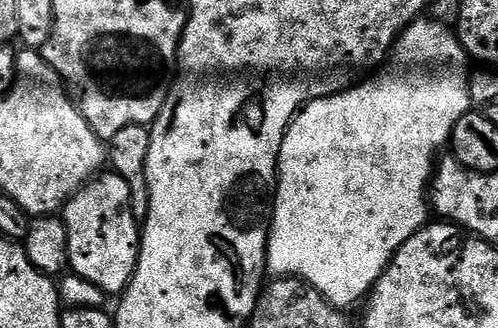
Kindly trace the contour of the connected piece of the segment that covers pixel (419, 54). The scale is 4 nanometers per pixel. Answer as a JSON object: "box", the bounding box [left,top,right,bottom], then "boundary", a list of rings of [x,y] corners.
{"box":[267,16,471,308],"boundary":[[[420,16],[404,28],[389,55],[389,61],[378,72],[372,73],[366,80],[350,86],[349,89],[342,90],[340,94],[319,98],[304,106],[291,121],[291,127],[287,129],[287,135],[281,144],[277,181],[273,187],[273,205],[269,210],[267,270],[280,278],[301,279],[333,306],[348,308],[347,306],[353,305],[354,302],[362,303],[385,272],[387,265],[391,263],[391,257],[401,248],[401,244],[405,244],[405,240],[409,240],[416,232],[428,225],[429,183],[441,154],[439,149],[442,146],[444,149],[450,143],[451,133],[457,120],[461,120],[461,116],[465,116],[471,110],[469,69],[467,70],[469,55],[459,41],[458,33],[452,27],[450,30],[445,23],[434,22],[427,17]]]}

